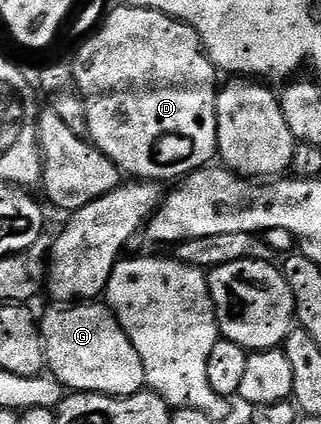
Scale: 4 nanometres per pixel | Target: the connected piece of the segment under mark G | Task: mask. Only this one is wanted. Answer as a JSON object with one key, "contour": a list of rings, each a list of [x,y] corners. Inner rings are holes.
{"contour":[[[78,301],[72,305],[57,305],[54,306],[54,311],[49,311],[39,319],[39,326],[41,328],[41,340],[45,346],[45,361],[47,364],[48,374],[57,379],[61,386],[73,393],[88,393],[91,395],[116,395],[118,397],[123,395],[134,395],[140,391],[146,390],[145,374],[143,373],[143,361],[139,361],[139,353],[135,353],[135,345],[131,345],[131,341],[127,337],[125,330],[119,325],[117,316],[109,310],[108,306],[101,301]]]}

